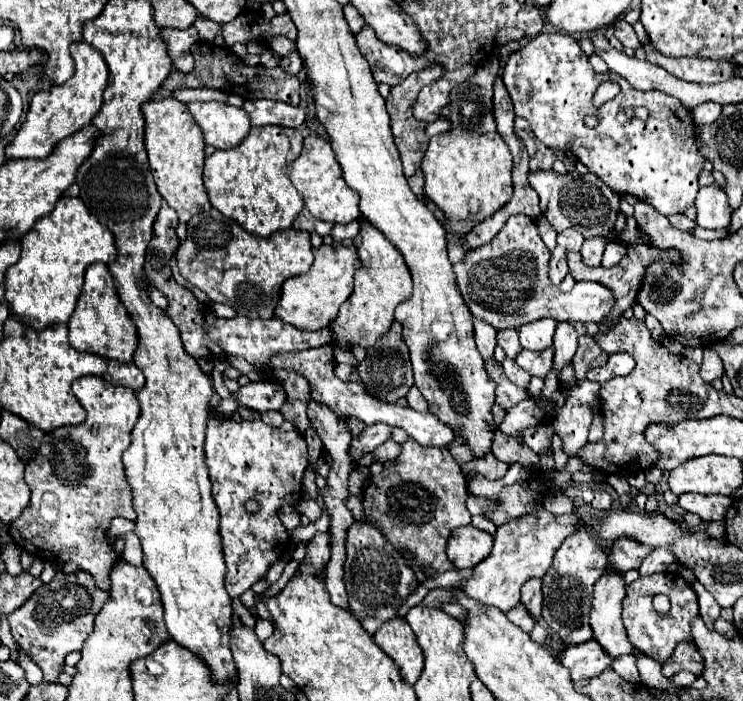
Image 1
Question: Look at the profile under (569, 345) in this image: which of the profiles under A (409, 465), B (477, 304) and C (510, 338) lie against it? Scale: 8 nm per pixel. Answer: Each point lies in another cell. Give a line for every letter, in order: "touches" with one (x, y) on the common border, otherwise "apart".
A: apart
B: touches (565, 321)
C: apart

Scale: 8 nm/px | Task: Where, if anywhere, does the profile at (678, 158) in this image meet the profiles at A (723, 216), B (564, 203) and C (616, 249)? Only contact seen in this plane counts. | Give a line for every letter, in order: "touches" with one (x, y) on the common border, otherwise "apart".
A: touches (696, 195)
B: touches (605, 183)
C: apart

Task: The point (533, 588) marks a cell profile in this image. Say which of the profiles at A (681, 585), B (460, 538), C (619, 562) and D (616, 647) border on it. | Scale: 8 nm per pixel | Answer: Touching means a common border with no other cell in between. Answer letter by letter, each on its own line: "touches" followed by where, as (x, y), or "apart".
A: apart
B: apart
C: apart
D: apart

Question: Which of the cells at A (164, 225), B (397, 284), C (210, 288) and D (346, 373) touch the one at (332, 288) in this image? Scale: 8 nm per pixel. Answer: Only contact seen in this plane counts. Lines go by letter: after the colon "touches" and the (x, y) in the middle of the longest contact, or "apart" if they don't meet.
A: touches (297, 327)
B: touches (353, 287)
C: touches (291, 277)
D: apart

